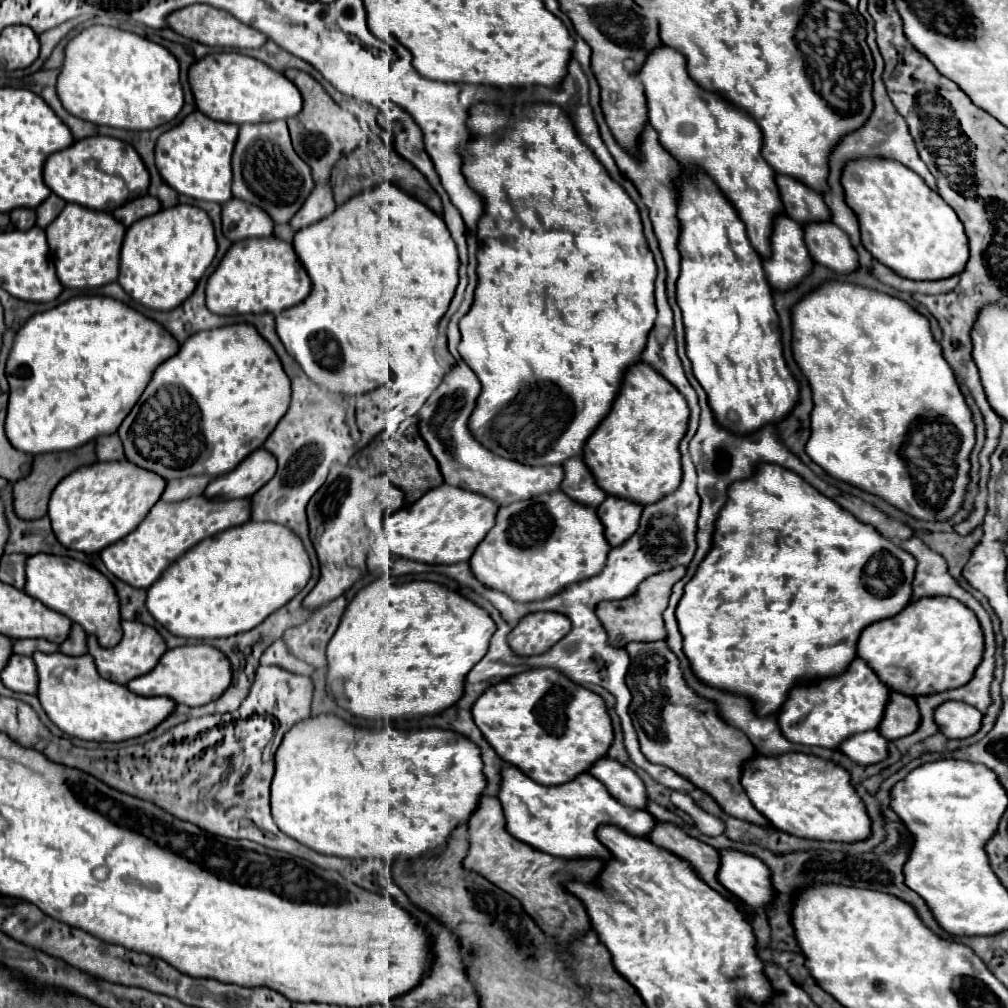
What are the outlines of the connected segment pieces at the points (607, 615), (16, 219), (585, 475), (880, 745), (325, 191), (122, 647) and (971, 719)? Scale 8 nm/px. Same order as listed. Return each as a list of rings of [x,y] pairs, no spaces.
[[[676,567],[670,571],[664,571],[660,575],[648,577],[644,583],[640,583],[638,591],[622,601],[604,601],[596,607],[596,617],[600,619],[602,627],[608,633],[608,643],[614,647],[626,647],[632,641],[638,643],[652,643],[664,639],[664,621],[662,611],[668,607],[668,599],[672,595],[672,587],[676,581],[684,577],[686,569]]]
[[[14,209],[10,217],[18,229],[30,229],[32,225],[36,225],[36,211],[32,209]]]
[[[582,457],[570,459],[568,463],[564,463],[564,471],[566,471],[566,477],[560,489],[576,503],[582,503],[586,507],[598,507],[606,499],[600,487],[596,487],[596,481],[592,479],[592,473],[588,471],[588,467],[584,467]]]
[[[868,731],[868,735],[856,735],[840,747],[858,765],[874,765],[888,757],[888,741],[878,731]]]
[[[316,185],[308,203],[304,203],[304,207],[292,217],[292,223],[290,227],[294,231],[300,231],[312,223],[318,223],[322,219],[326,219],[328,215],[332,215],[336,211],[336,203],[334,203],[334,197],[332,197],[332,191],[330,191],[330,185]]]
[[[122,621],[122,631],[124,631],[122,641],[112,649],[100,647],[96,637],[90,635],[88,637],[88,653],[94,657],[96,669],[104,679],[126,685],[134,677],[140,677],[140,675],[146,675],[148,671],[152,671],[156,667],[158,659],[162,657],[162,653],[166,651],[166,645],[164,645],[164,639],[156,633],[156,629],[136,623],[136,621]]]
[[[942,703],[936,709],[936,725],[948,739],[968,739],[982,727],[982,713],[964,703]]]

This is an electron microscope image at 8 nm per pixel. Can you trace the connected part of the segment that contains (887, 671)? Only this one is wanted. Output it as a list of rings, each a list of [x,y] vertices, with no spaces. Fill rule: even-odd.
[[[932,597],[910,603],[900,615],[868,625],[858,641],[858,657],[890,689],[910,697],[964,687],[984,657],[984,637],[976,615],[956,599]]]

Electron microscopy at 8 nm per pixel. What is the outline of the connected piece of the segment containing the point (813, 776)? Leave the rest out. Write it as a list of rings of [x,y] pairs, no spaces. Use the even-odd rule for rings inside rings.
[[[802,753],[784,755],[784,759],[758,755],[744,765],[742,787],[750,803],[776,829],[788,835],[836,843],[856,843],[870,837],[872,821],[862,799],[850,785],[850,773],[832,761]]]

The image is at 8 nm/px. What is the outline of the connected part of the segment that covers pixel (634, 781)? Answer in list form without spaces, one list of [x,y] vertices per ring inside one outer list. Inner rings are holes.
[[[604,757],[596,761],[588,773],[596,777],[608,789],[608,793],[622,805],[634,809],[648,807],[648,793],[642,779],[622,763]]]

